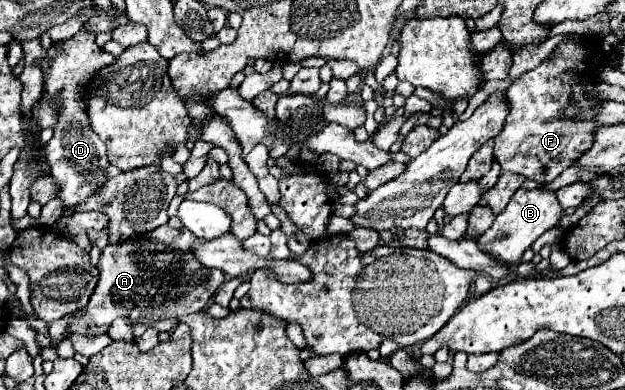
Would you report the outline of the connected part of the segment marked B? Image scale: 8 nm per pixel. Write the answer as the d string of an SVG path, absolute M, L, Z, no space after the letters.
M542 188L536 190L518 190L508 206L500 212L500 216L496 216L494 224L478 238L478 246L480 250L484 250L486 254L490 254L492 258L496 258L498 262L504 262L504 266L518 266L522 260L524 250L530 248L530 244L542 236L548 228L554 228L560 220L562 208L556 202L554 192L544 192Z

